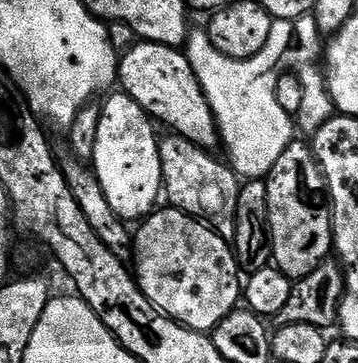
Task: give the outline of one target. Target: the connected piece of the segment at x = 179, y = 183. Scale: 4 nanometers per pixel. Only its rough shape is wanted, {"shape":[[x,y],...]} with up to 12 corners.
{"shape":[[159,138],[164,199],[233,236],[239,176],[211,152]]}

